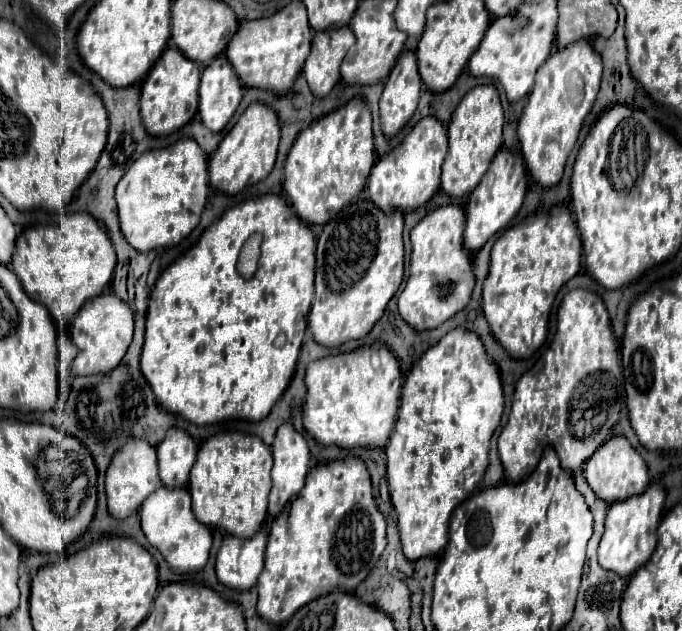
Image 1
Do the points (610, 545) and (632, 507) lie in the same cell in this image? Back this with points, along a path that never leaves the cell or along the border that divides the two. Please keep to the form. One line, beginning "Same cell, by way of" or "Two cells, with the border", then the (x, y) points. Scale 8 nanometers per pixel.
Same cell, by way of (622, 520)

